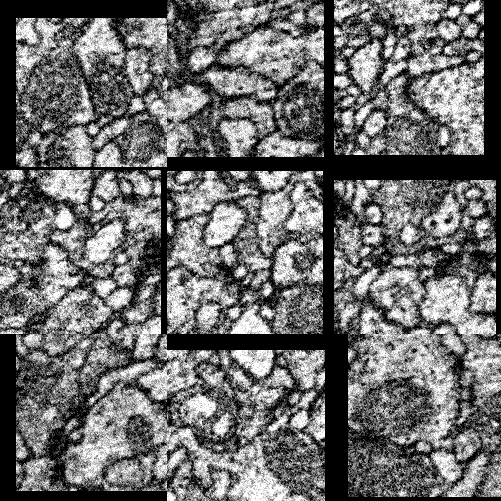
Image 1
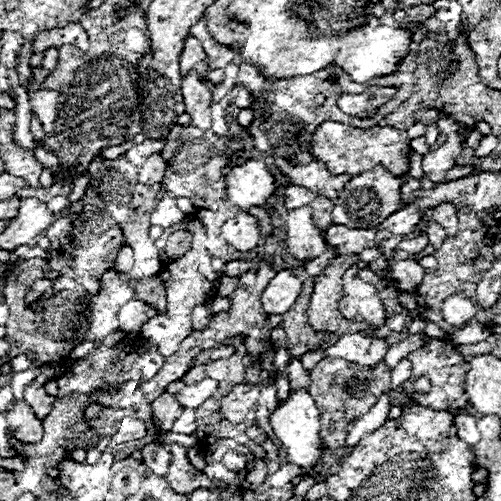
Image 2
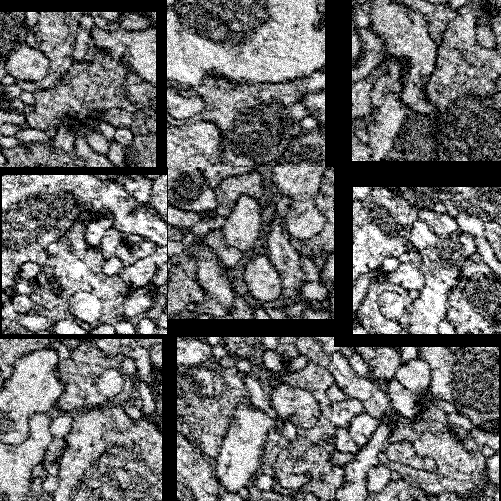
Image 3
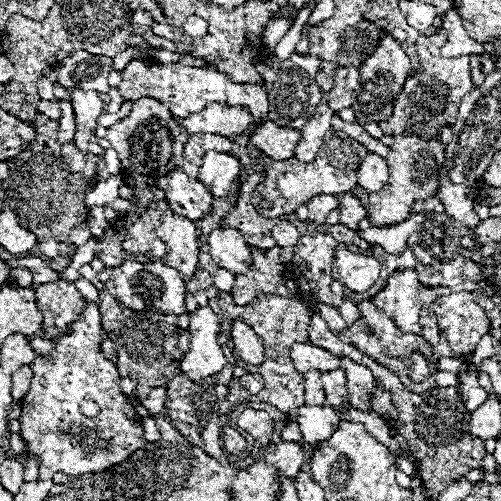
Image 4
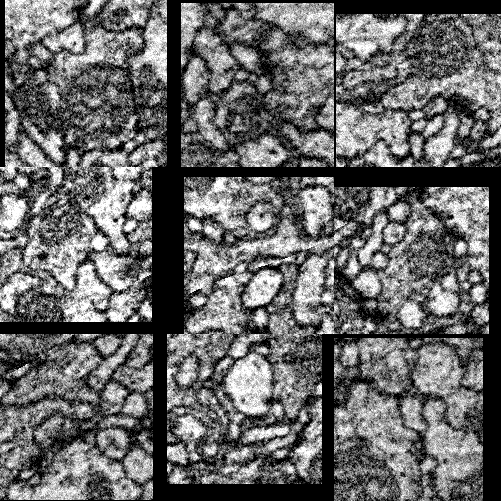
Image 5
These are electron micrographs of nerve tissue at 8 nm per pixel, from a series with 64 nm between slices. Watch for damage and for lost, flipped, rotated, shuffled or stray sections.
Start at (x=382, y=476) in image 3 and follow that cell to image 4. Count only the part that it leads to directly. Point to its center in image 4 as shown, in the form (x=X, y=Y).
(x=317, y=423)

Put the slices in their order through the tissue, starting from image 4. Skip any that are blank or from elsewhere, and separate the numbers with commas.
4, 1, 5, 2, 3

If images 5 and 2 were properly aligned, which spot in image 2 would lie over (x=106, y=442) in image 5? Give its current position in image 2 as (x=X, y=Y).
(x=154, y=458)

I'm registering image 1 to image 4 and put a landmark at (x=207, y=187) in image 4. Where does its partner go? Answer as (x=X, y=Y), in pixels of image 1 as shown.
(x=247, y=147)

